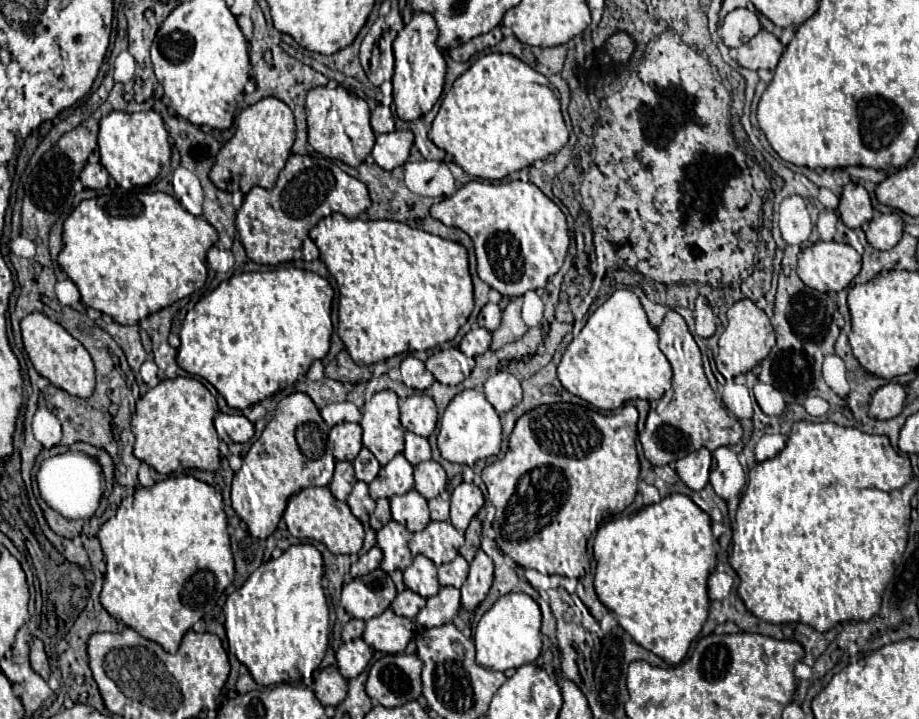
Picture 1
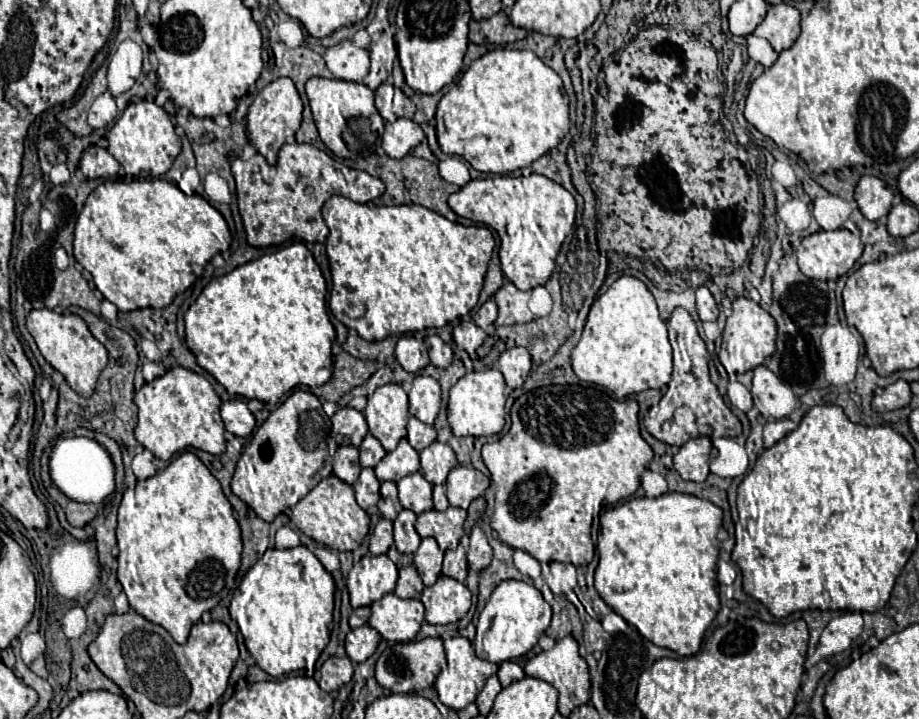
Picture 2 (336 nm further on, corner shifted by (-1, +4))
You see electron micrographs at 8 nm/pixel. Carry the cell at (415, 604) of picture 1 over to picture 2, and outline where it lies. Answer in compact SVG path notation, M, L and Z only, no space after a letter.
M406 566L400 570L400 576L398 576L398 582L396 582L396 588L394 588L394 594L398 598L418 598L424 590L424 584L422 584L422 578L418 576L416 568L414 566Z

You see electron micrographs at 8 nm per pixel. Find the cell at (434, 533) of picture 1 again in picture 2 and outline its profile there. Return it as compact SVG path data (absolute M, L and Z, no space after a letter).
M450 506L444 512L430 510L420 514L414 526L422 538L432 536L442 550L454 550L464 534L462 530L464 520L466 520L466 510Z

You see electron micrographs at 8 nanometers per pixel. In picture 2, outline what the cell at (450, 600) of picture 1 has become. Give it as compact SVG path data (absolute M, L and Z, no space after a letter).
M440 576L434 586L424 588L420 600L426 608L428 624L458 622L470 610L470 590L448 576Z

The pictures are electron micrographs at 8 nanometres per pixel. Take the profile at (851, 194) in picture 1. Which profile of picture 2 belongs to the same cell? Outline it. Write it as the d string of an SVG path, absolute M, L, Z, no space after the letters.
M862 176L854 190L854 200L858 204L858 210L868 220L882 220L886 218L890 206L892 206L892 190L874 176Z

